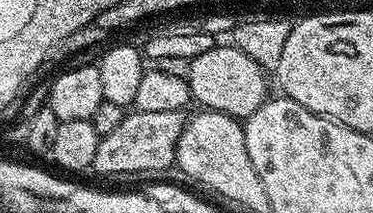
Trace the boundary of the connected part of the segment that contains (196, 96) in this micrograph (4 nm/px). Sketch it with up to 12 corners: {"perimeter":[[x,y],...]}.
{"perimeter":[[217,43],[187,72],[192,102],[245,119],[268,100],[268,74]]}

